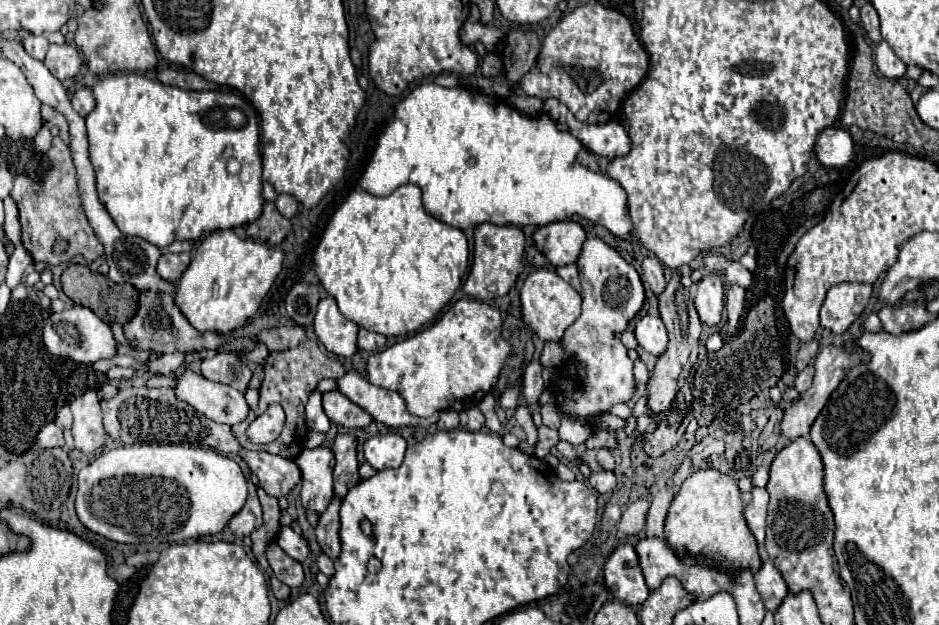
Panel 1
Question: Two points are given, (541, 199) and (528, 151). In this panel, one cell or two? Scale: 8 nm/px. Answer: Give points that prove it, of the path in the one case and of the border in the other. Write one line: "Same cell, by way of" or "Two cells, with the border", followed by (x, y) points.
Same cell, by way of (537, 178)

